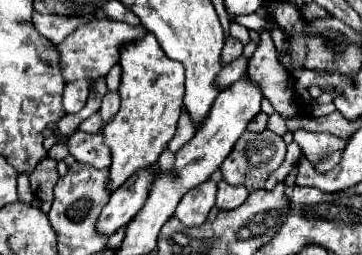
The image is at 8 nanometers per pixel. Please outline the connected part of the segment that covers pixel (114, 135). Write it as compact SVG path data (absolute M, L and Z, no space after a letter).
M153 34L141 38L131 46L125 46L119 64L123 68L119 86L121 108L101 132L105 138L105 146L111 150L113 158L113 164L109 168L111 190L117 190L137 170L157 162L161 152L167 148L167 142L175 134L185 92L183 64L167 58Z

